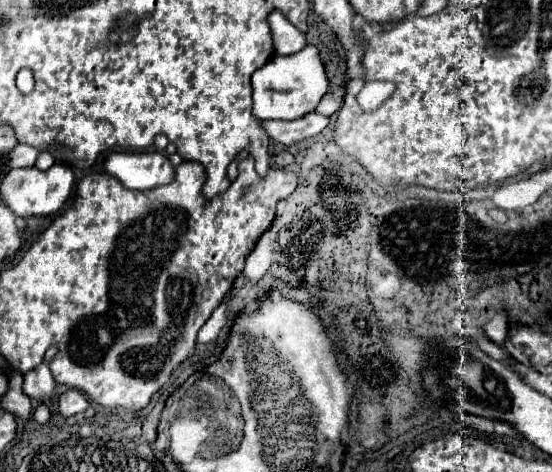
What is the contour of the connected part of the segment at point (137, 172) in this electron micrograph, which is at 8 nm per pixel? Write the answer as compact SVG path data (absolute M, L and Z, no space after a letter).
M160 151L152 153L112 153L104 169L128 189L152 189L174 179L174 165Z

